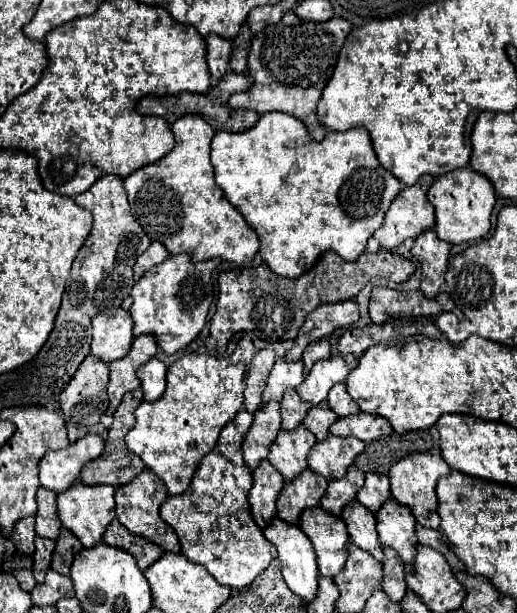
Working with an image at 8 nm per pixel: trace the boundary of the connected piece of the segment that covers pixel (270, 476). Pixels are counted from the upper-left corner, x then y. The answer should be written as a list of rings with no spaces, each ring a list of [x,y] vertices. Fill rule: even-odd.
[[[263,460],[259,468],[253,472],[253,488],[249,492],[249,504],[251,504],[253,520],[261,528],[267,528],[277,516],[275,502],[277,502],[279,492],[283,490],[283,484],[285,480],[269,464],[269,460]]]

